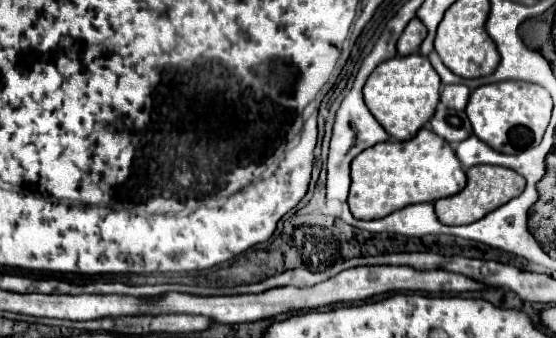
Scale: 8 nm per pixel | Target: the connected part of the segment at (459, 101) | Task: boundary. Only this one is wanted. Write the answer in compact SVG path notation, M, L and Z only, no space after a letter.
M445 85L441 91L441 103L449 109L463 111L467 101L469 101L469 87L465 85Z

